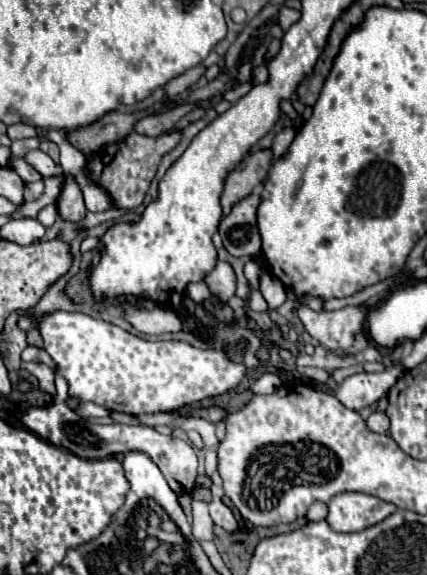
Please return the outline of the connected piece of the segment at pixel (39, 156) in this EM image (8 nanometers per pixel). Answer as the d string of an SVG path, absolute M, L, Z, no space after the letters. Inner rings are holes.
M39 149L29 151L24 157L40 173L42 178L50 178L50 176L60 176L62 174L62 166L56 164L48 154Z

